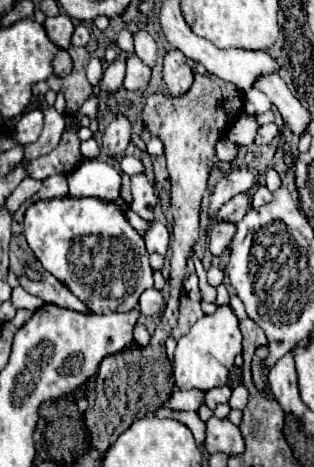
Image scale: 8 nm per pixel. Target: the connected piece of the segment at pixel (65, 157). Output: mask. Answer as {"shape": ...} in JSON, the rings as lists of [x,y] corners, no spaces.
{"shape":[[[65,132],[61,136],[59,146],[41,156],[31,160],[29,166],[29,176],[37,178],[37,180],[45,180],[47,176],[53,174],[69,174],[71,170],[75,170],[75,166],[79,166],[79,162],[83,160],[81,152],[79,152],[79,138],[75,132]]]}

